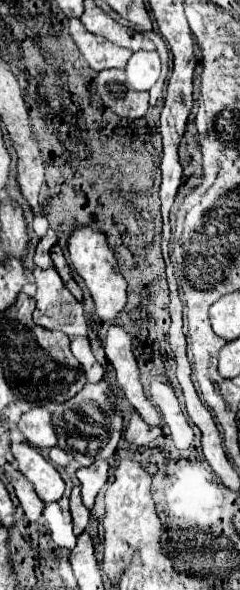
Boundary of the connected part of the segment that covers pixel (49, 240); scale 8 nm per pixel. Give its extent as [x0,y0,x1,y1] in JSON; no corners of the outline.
[34,230,56,270]

